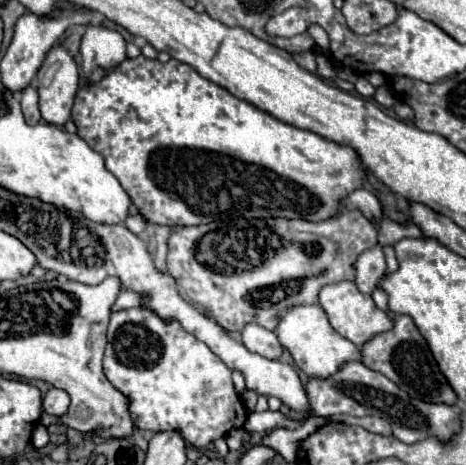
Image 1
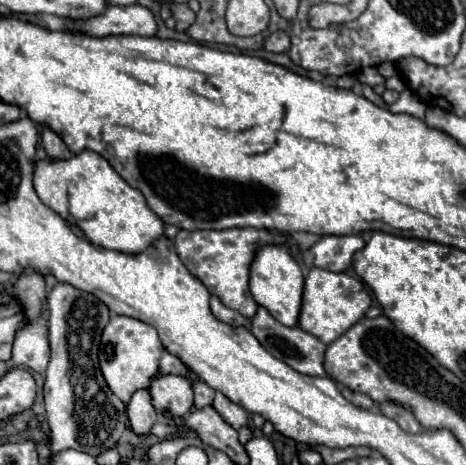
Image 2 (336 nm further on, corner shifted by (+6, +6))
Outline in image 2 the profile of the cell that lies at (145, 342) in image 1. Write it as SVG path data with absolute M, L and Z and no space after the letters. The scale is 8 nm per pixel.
M112 315L108 325L102 333L102 345L100 345L100 371L112 389L116 397L122 399L124 405L130 403L132 395L140 389L150 389L150 383L154 377L160 375L182 375L188 381L192 381L192 371L170 351L164 349L158 331L138 319L124 317L124 315Z

